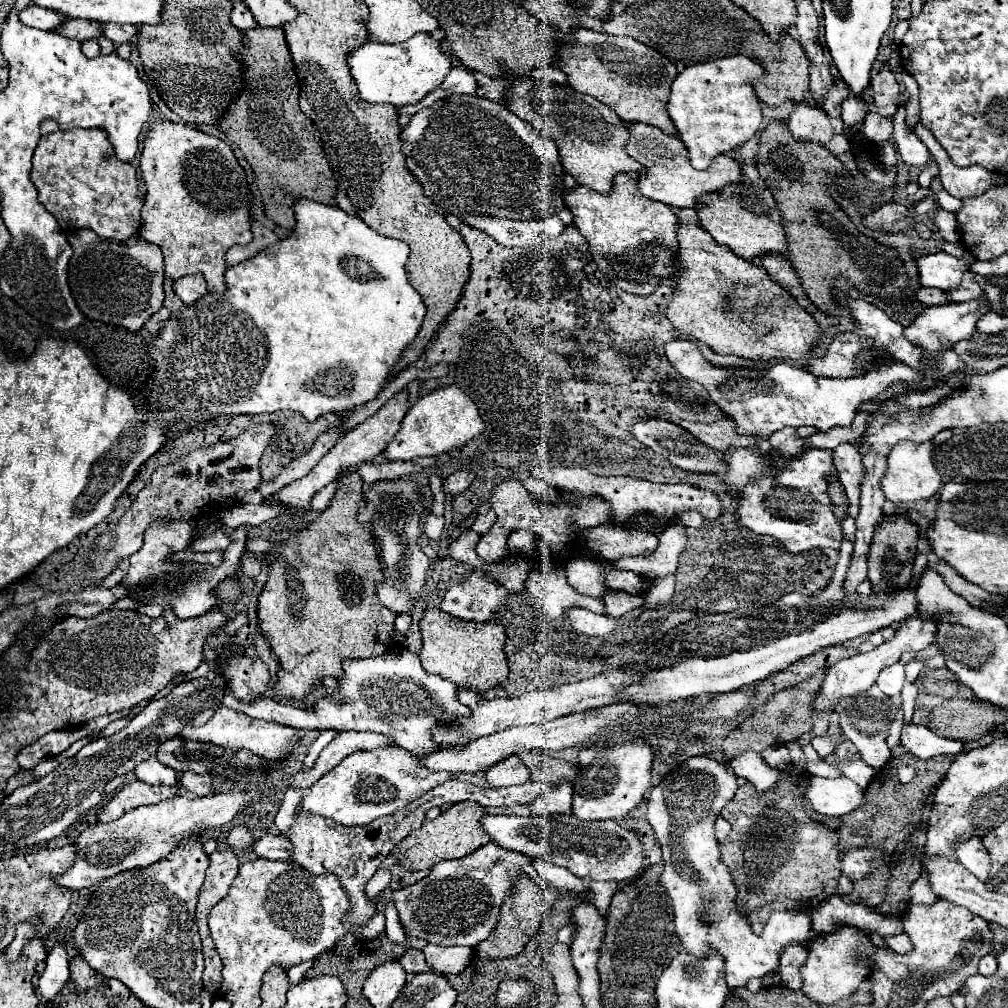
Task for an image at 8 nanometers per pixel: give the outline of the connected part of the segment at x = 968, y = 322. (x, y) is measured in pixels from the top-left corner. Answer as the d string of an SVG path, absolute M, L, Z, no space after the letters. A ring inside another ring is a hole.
M968 300L968 302L948 302L942 306L930 306L926 308L916 320L914 324L904 328L904 336L906 340L910 340L912 344L916 344L916 348L924 348L924 364L928 366L926 370L936 372L936 364L934 364L934 356L940 356L944 352L948 352L956 342L970 338L976 332L976 322L986 314L986 300Z

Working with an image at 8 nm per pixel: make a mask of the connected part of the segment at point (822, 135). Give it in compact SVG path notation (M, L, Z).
M808 104L796 106L796 110L788 118L788 130L794 138L800 138L802 142L818 142L822 146L828 146L834 136L826 112L810 108Z

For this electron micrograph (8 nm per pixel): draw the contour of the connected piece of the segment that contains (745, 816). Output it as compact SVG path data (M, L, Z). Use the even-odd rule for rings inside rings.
M782 772L782 778L780 778L780 782L778 782L778 788L776 788L776 792L770 792L770 794L756 794L754 790L752 790L752 786L746 782L744 786L740 786L738 790L736 790L736 794L734 794L734 798L726 804L726 808L720 812L720 816L724 816L730 824L732 824L732 832L728 834L728 838L720 844L720 852L722 852L722 862L730 868L730 874L732 874L732 882L734 882L734 886L736 886L736 906L738 906L738 910L744 914L744 916L748 916L750 912L754 912L756 908L760 908L760 906L766 906L768 902L774 902L774 900L778 900L778 902L786 902L786 908L788 910L798 910L794 907L796 904L801 905L806 904L807 908L809 906L809 902L814 902L814 906L818 906L820 902L824 902L824 900L828 900L834 892L836 892L836 888L838 888L838 876L840 876L840 852L838 852L838 834L834 832L834 830L828 830L826 826L822 826L822 824L818 824L818 822L812 822L812 818L810 816L804 816L804 806L802 806L802 794L804 794L804 786L808 784L808 776L788 776L786 772Z

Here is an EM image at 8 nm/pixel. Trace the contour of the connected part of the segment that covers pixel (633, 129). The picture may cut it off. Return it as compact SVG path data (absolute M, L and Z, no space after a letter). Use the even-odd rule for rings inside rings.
M628 124L630 128L630 142L626 144L628 154L646 166L646 174L638 178L638 188L644 196L656 202L664 202L672 208L696 208L700 196L708 192L724 190L728 184L738 184L742 178L742 164L728 156L716 156L706 172L694 170L688 160L688 150L680 144L678 136L662 134L660 128L648 124Z

